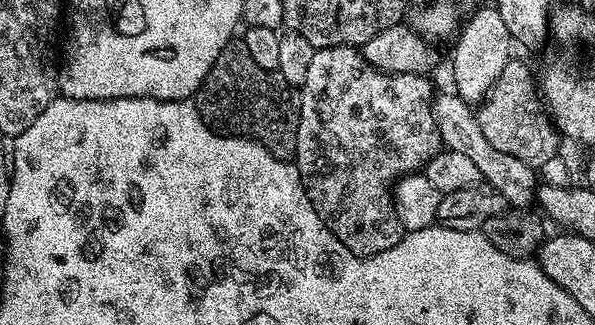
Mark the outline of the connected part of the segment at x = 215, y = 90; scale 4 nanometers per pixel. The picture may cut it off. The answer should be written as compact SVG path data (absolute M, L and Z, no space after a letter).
M234 38L219 50L219 58L215 58L215 66L207 70L207 78L203 78L201 88L195 97L197 113L203 118L206 129L222 136L239 136L242 141L262 144L274 160L292 161L297 154L299 142L299 114L301 98L298 89L288 84L277 71L263 70L251 58L244 39Z

